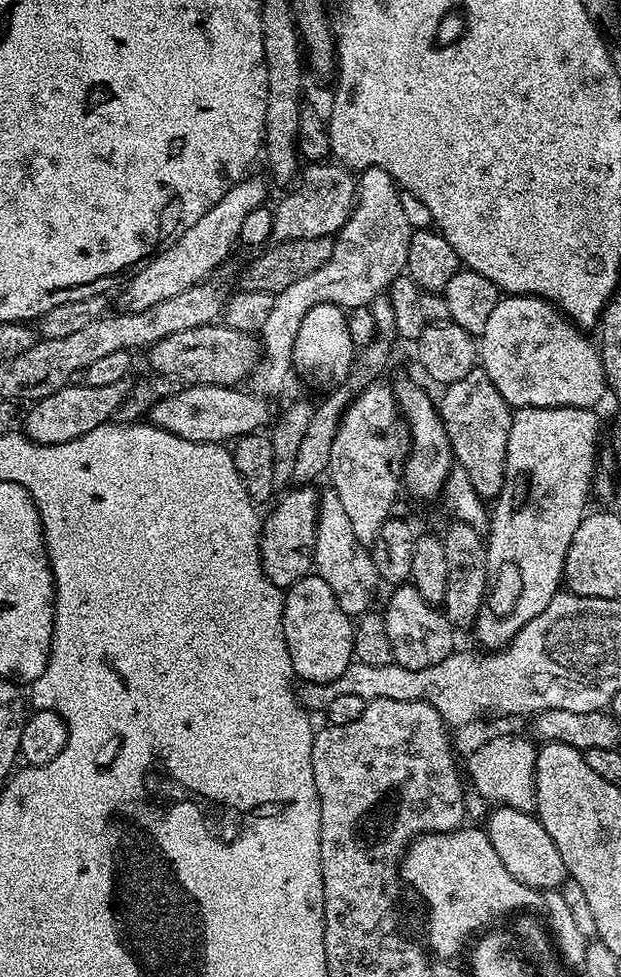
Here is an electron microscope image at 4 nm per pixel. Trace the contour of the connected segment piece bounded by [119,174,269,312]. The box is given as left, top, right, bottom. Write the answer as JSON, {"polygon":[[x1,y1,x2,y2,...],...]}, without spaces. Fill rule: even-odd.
{"polygon":[[245,175,244,179,239,180,214,207,206,210,202,218,198,218,198,222,194,222,194,226,190,226,190,230,186,230,186,234,182,234,169,248,153,256,145,263,141,272,123,285,119,293,120,300,124,303,123,311,141,312,150,306,158,306,158,302,166,302,166,298,174,298,174,294,190,290,190,286,200,284,215,273,212,271,231,254,232,247,237,247,246,214,267,201,264,199,268,196,269,181,263,175,252,175]]}

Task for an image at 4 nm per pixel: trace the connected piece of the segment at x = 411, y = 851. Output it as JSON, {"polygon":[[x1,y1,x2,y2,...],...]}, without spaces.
{"polygon":[[461,826,453,832,427,832,425,836,419,836,417,840,412,841,405,850,404,857,400,859,401,881,407,887,409,884,428,903,426,921,433,928,430,931,433,937,427,941,430,950,434,956,449,961,456,958,464,939,471,932,479,933,485,926,493,923,491,920,495,916,500,916,503,912,512,914,517,910,527,909,524,908,527,904,539,905,542,900,537,889,527,888,525,884,518,882,518,878,514,878,514,874,510,874,510,870,506,870,506,866,502,866,502,858,498,858,498,853,494,851,494,846,483,827,468,827]]}

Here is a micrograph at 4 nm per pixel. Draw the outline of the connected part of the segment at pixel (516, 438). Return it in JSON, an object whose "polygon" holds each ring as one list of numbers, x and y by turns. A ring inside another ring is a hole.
{"polygon":[[527,406,517,407,512,413,512,425,510,426,510,438,508,439,508,445,506,446,506,466,504,467,504,485,500,491,499,496,494,501,494,507,490,512,490,523,486,529,486,543,488,549,488,590,486,597,486,610,481,611,477,614,476,621,474,623,474,631,476,630,476,640,481,644,481,649,484,650,499,650,504,645,509,644,514,638,514,634,518,634,518,630,522,630,522,626,526,626,526,622,530,622,530,618,538,618,538,614,542,614,542,610,546,610,546,606,550,606,550,598,554,598,556,593,561,591,562,581,564,579,564,563,566,562,566,554,570,550,570,542,574,538,574,530,578,530,578,526,584,521,586,515,586,509,589,507,588,504,588,492,590,496,590,489,594,484,594,469,597,467,596,464,596,435,600,432,600,420,595,416,593,409,588,406,581,406,578,408,529,408]]}

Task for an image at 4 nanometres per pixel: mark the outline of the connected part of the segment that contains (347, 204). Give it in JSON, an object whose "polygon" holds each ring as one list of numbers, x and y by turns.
{"polygon":[[312,162,307,167,297,175,288,190,292,192,286,193,274,204,273,241,335,237,356,205,356,176,345,165,339,162]]}

